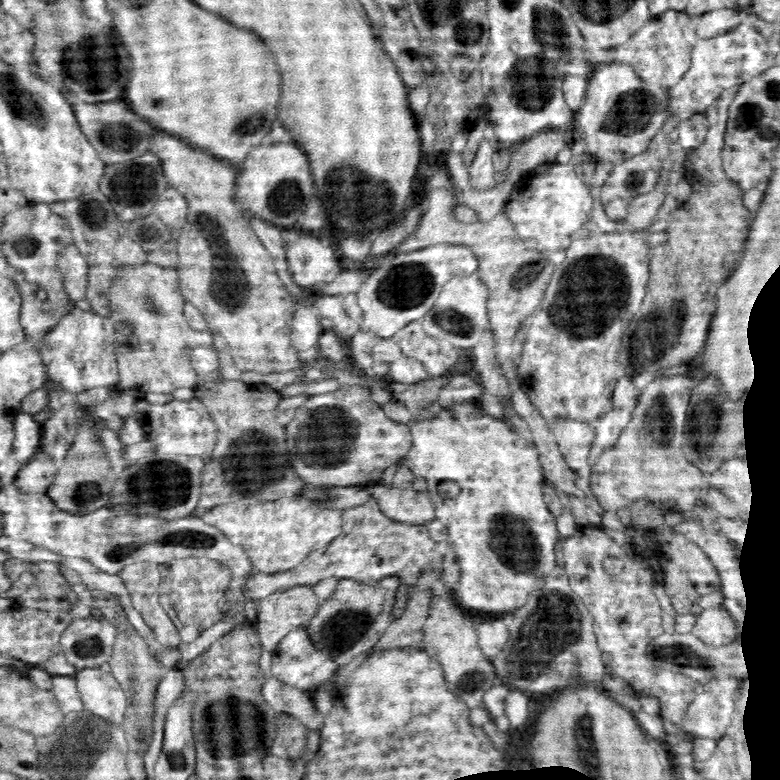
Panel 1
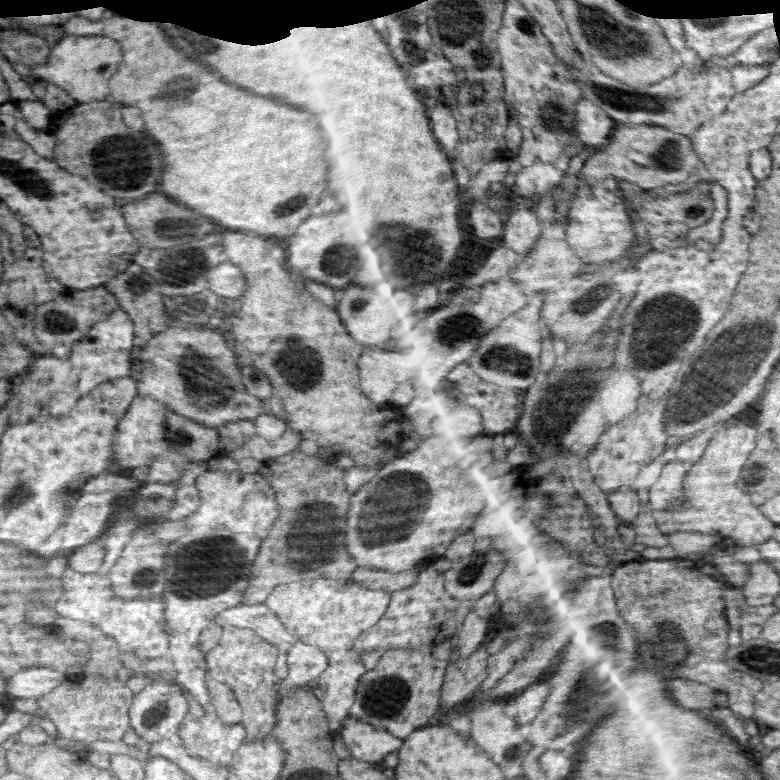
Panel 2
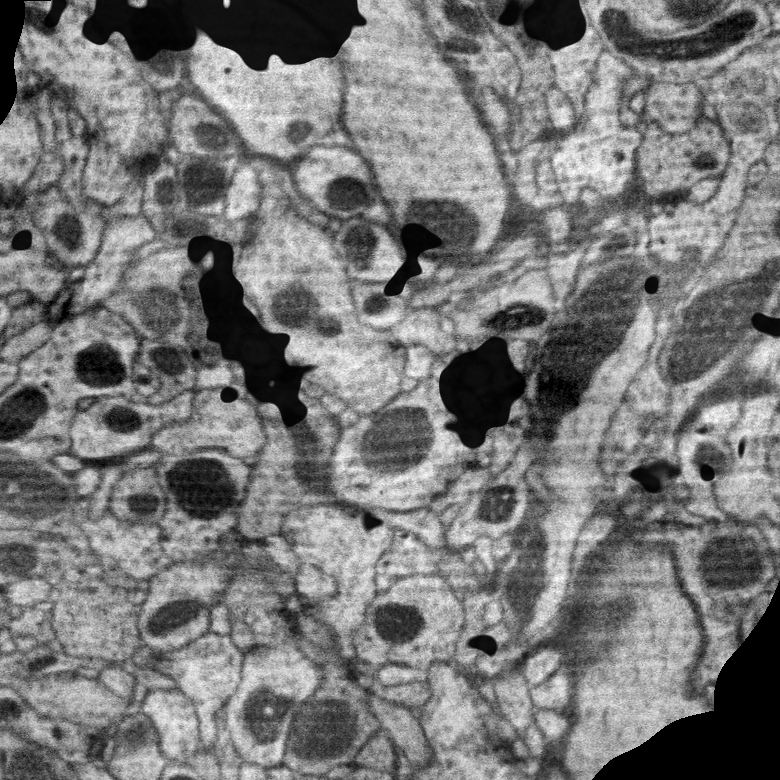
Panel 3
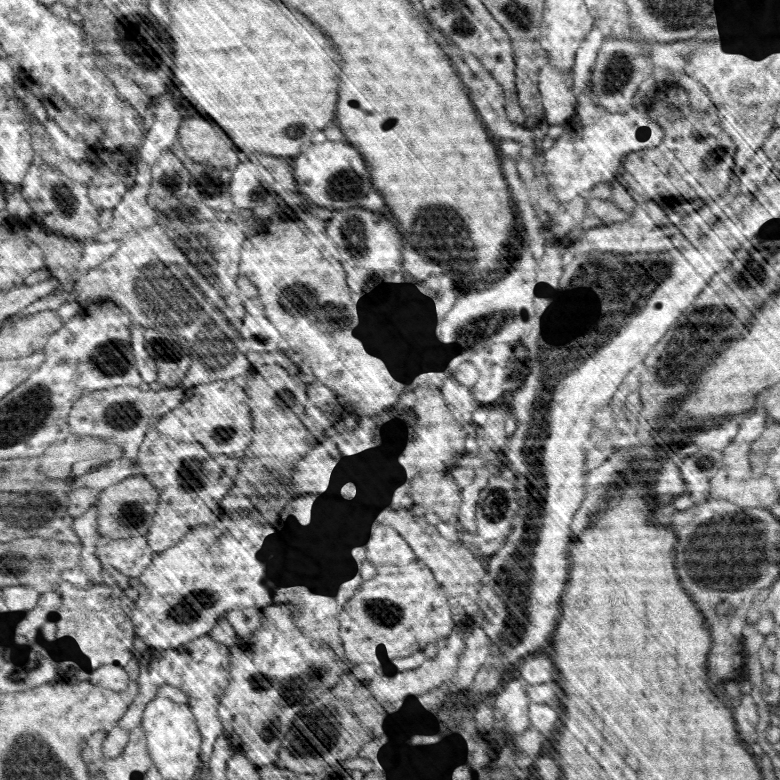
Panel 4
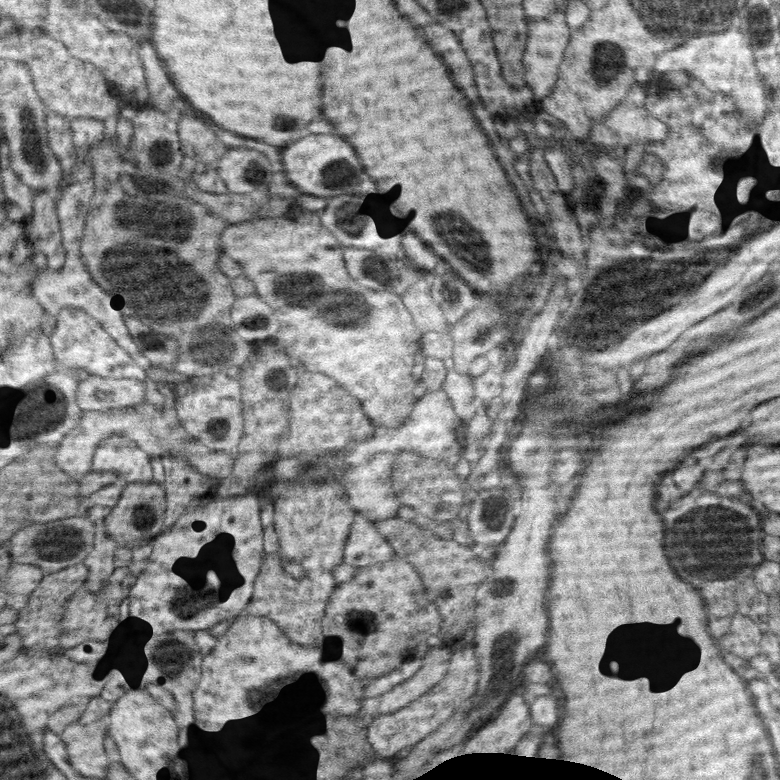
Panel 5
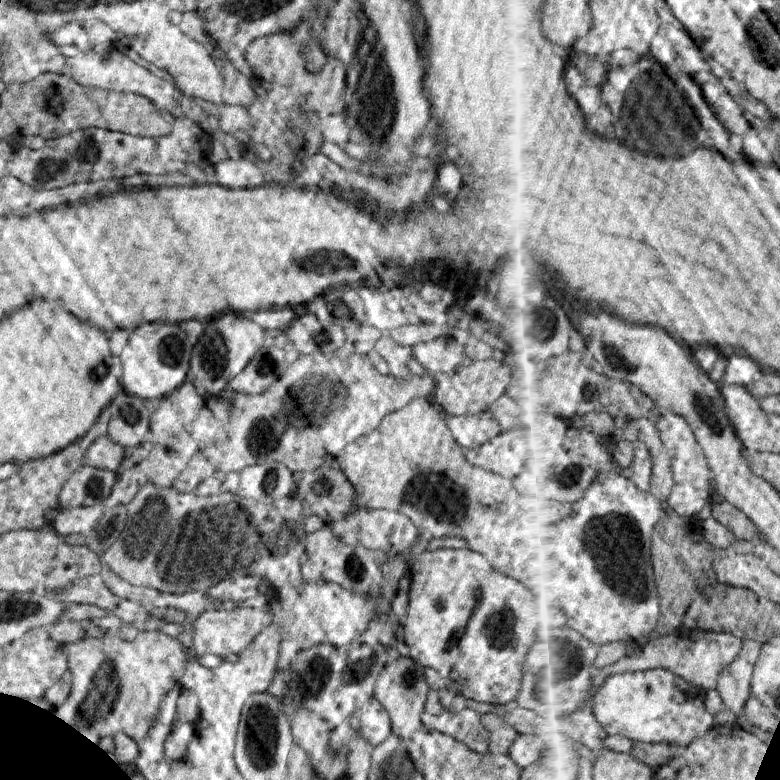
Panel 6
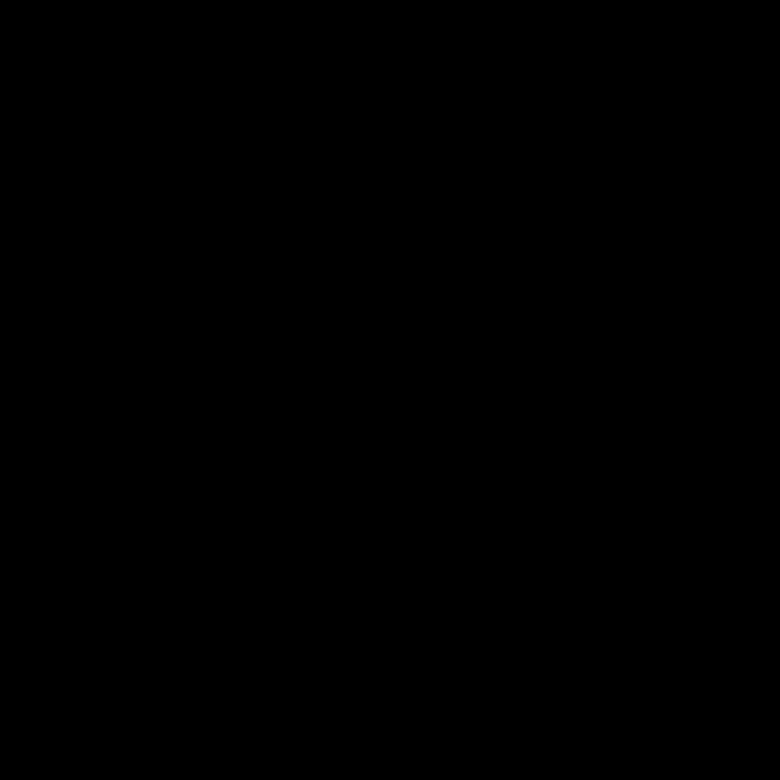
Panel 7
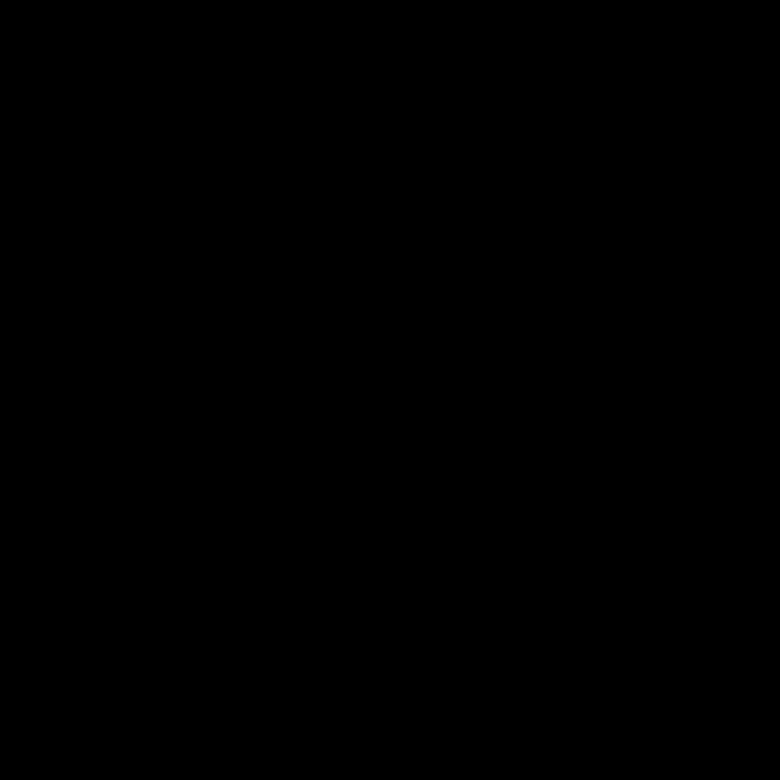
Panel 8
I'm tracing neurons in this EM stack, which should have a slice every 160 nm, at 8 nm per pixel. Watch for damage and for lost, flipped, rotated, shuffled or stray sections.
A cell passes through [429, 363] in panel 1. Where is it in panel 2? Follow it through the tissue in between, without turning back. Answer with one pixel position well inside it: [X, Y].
[498, 406]

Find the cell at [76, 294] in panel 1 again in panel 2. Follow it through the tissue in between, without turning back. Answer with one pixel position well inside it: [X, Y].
[51, 386]

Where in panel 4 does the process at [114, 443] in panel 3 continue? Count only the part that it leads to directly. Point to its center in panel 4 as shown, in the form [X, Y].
[191, 481]

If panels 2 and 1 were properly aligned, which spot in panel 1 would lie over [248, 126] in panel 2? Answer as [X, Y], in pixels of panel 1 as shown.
[201, 35]

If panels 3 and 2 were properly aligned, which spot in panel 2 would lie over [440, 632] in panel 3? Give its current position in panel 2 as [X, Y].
[418, 694]

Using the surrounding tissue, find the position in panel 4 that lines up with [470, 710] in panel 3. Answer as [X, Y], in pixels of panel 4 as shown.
[471, 704]

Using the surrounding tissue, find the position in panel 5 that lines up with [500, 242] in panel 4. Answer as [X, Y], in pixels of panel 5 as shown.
[507, 232]

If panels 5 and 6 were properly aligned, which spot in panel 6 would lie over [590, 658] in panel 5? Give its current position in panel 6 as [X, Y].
[717, 299]

